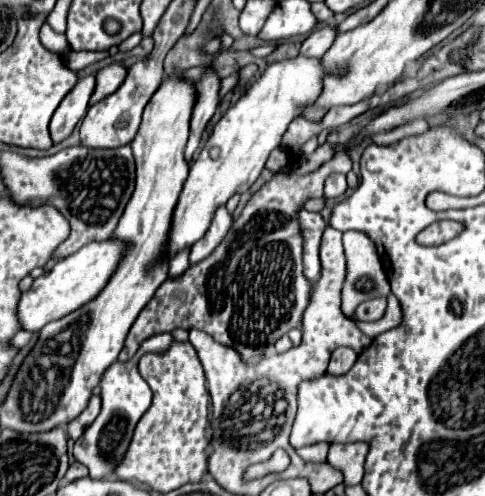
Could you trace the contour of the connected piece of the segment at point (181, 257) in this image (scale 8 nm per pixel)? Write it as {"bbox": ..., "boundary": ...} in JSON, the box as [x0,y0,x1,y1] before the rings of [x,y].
{"bbox":[168,248,188,278],"boundary":[[[188,248],[182,250],[180,254],[176,254],[172,260],[170,260],[170,268],[168,268],[168,278],[174,278],[174,276],[180,276],[186,268],[188,268]]]}

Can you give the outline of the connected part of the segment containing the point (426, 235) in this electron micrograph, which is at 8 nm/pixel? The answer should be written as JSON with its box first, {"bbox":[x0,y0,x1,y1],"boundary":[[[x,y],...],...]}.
{"bbox":[416,220,462,246],"boundary":[[[440,220],[430,224],[428,228],[424,228],[418,236],[416,242],[424,244],[424,246],[432,246],[432,244],[444,244],[448,240],[452,240],[454,236],[462,234],[462,222],[454,222],[454,220]]]}

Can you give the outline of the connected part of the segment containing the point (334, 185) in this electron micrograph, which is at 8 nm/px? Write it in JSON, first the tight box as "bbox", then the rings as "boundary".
{"bbox":[324,174,348,198],"boundary":[[[332,174],[332,176],[328,176],[326,186],[324,186],[324,196],[326,198],[344,196],[346,190],[348,190],[348,184],[346,184],[346,176],[344,174]]]}

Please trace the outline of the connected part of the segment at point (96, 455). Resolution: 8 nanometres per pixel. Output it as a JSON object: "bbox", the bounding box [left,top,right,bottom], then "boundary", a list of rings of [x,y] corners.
{"bbox":[74,334,174,478],"boundary":[[[158,334],[152,336],[144,342],[144,346],[140,346],[140,350],[136,352],[136,356],[128,362],[116,362],[108,368],[108,372],[104,372],[104,378],[100,382],[102,386],[102,412],[98,414],[98,418],[88,426],[88,430],[76,440],[74,444],[74,458],[78,462],[82,462],[88,470],[90,470],[90,478],[108,478],[114,476],[118,464],[124,458],[124,452],[130,446],[132,440],[132,432],[136,422],[140,420],[140,416],[148,410],[150,400],[152,400],[152,390],[150,386],[140,378],[138,372],[138,360],[144,354],[164,354],[168,352],[170,344],[174,342],[172,334]]]}

